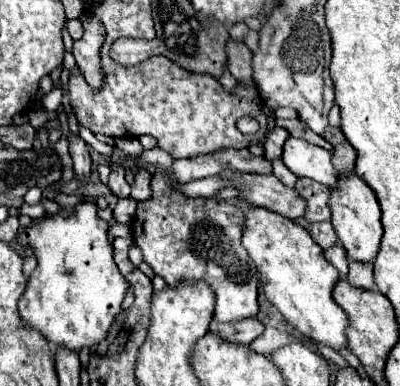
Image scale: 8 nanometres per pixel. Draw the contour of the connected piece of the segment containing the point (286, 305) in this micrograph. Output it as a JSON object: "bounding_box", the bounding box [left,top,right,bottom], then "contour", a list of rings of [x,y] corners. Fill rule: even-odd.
{"bounding_box":[242,208,346,350],"contour":[[[248,208],[244,212],[242,244],[256,264],[266,298],[302,336],[328,344],[334,350],[346,346],[346,312],[332,300],[332,290],[340,278],[338,270],[326,262],[322,248],[302,224],[266,208]]]}

